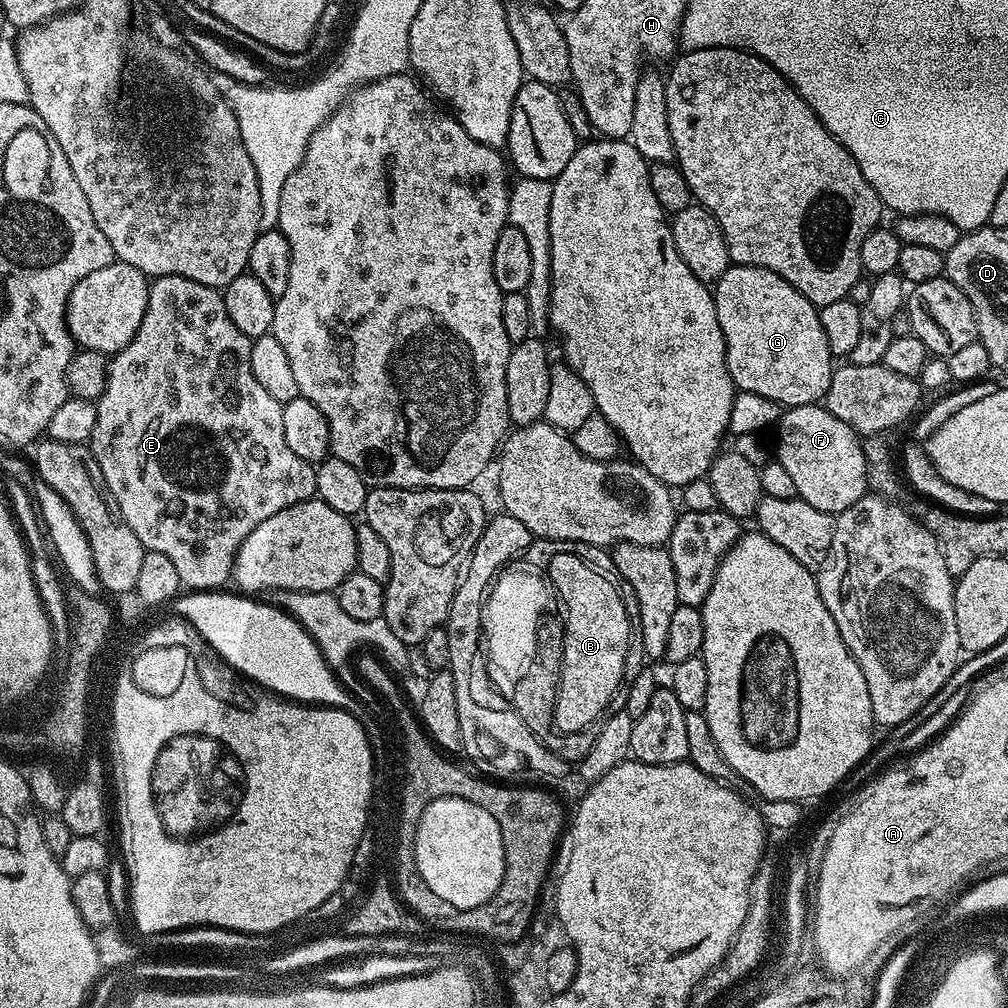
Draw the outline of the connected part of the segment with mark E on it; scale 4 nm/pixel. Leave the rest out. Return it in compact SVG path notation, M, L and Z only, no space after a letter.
M158 276L149 283L146 314L142 314L142 326L138 326L138 334L122 351L111 357L108 365L108 381L106 390L95 400L96 417L94 418L94 434L90 447L94 458L98 458L98 466L102 466L102 474L106 478L106 486L110 486L110 494L114 494L114 502L118 502L118 510L122 510L122 518L138 534L138 542L149 552L163 554L170 558L178 569L181 585L188 590L220 590L224 583L231 581L236 567L236 555L246 542L250 530L254 526L262 526L266 518L274 518L282 510L304 500L316 496L316 470L313 465L298 458L294 450L290 450L286 442L286 434L282 430L282 406L254 378L254 370L250 370L250 350L252 340L234 322L230 322L230 314L226 314L226 306L221 289L202 286L202 282L190 282L190 278L181 276Z

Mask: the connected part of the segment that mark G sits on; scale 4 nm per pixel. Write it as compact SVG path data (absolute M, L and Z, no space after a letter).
M749 264L729 266L722 278L716 281L714 295L718 326L722 326L726 342L728 373L739 391L762 394L762 398L770 398L788 408L823 401L834 371L834 357L830 346L826 346L826 334L822 334L822 322L816 305L778 274Z

